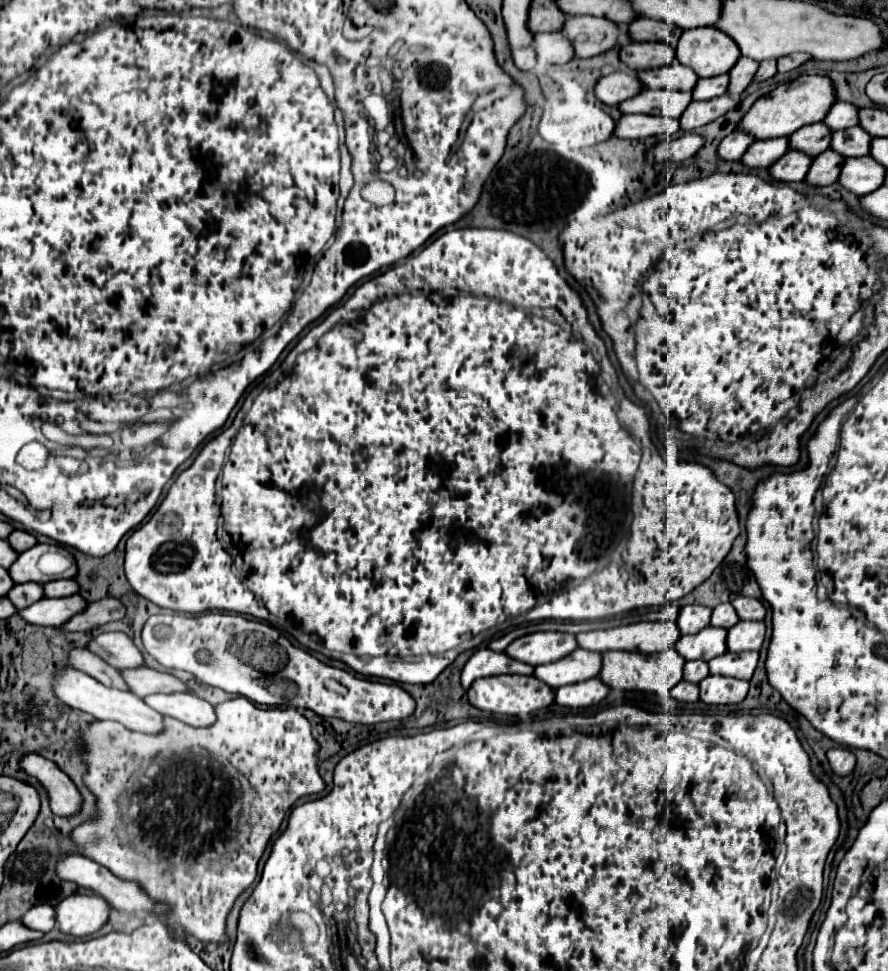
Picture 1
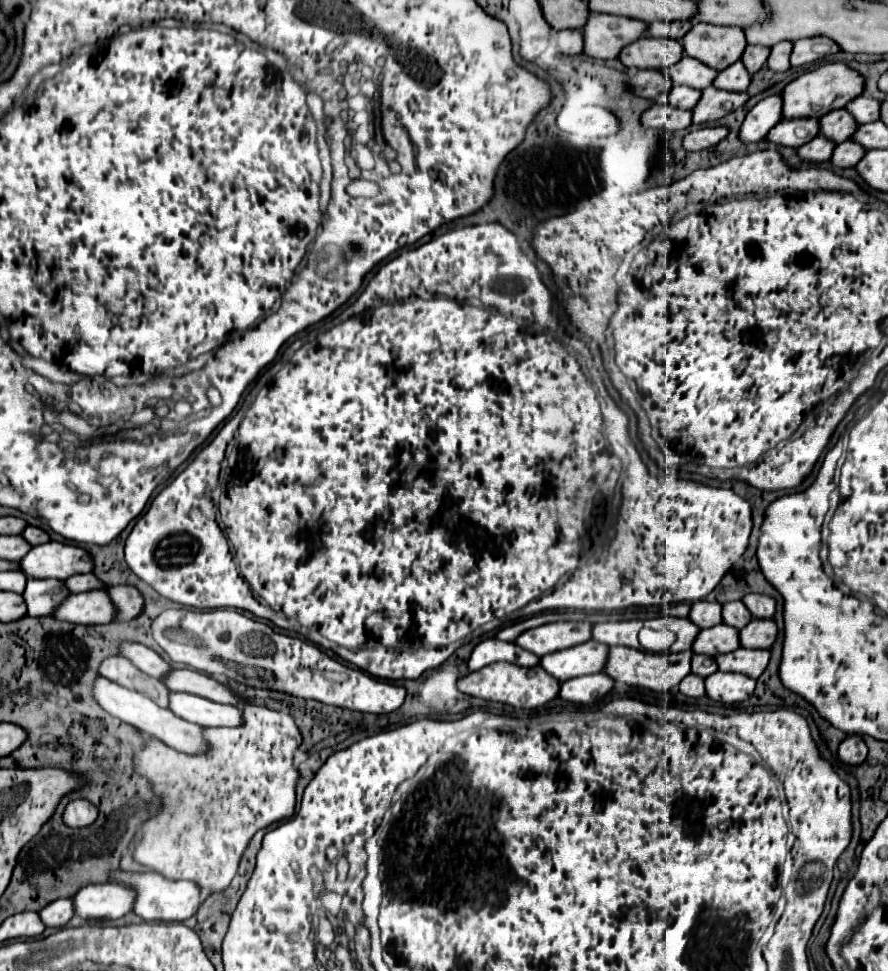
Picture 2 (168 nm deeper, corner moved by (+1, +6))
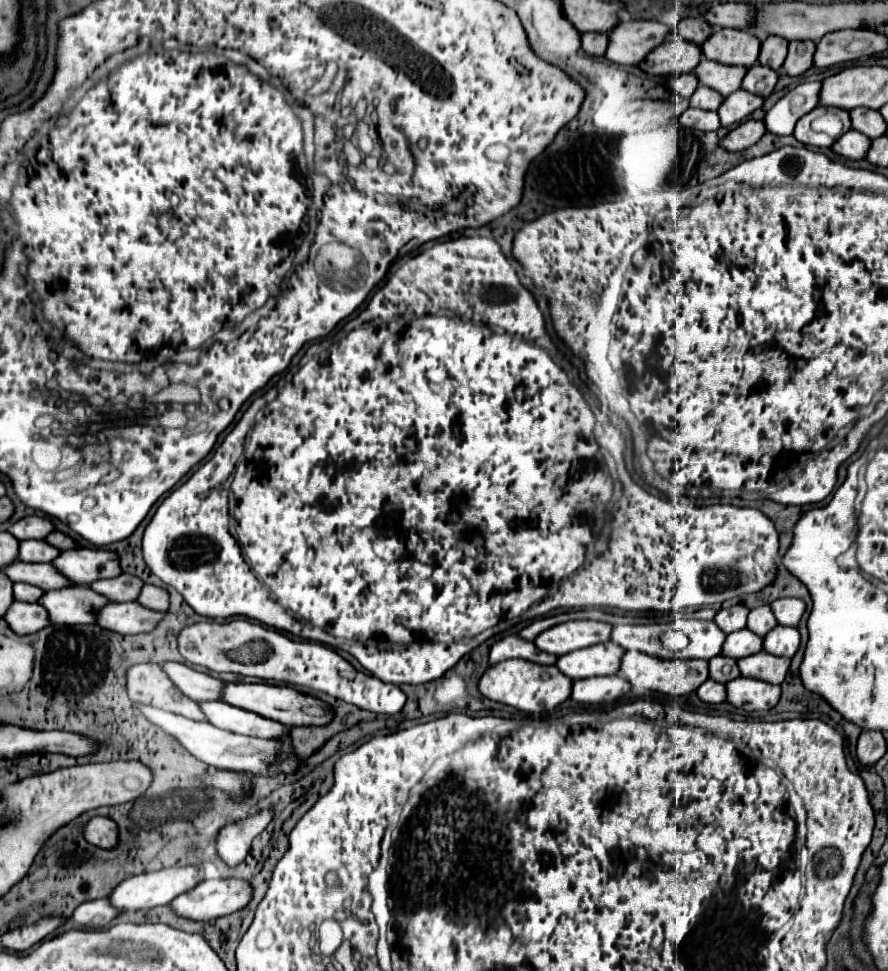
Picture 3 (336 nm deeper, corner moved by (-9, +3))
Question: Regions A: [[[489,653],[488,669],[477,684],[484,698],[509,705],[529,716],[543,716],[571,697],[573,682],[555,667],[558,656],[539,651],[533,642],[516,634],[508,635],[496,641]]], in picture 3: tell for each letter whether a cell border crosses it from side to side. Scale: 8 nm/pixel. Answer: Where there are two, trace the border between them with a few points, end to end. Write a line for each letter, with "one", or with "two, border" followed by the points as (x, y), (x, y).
A: two, border (554, 665), (537, 664), (530, 660), (513, 657), (489, 666)

